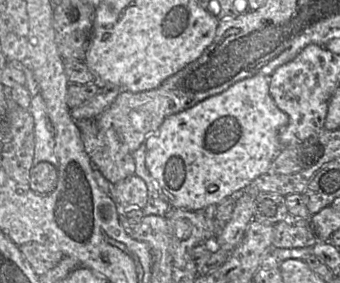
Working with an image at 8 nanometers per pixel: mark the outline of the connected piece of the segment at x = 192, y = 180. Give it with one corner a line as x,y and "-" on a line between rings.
256,74
207,97
194,106
168,116
156,133
145,140
146,167
161,197
171,207
191,211
212,211
222,200
236,197
255,178
269,168
282,146
279,131
287,125
288,115
276,105
269,92
269,77

